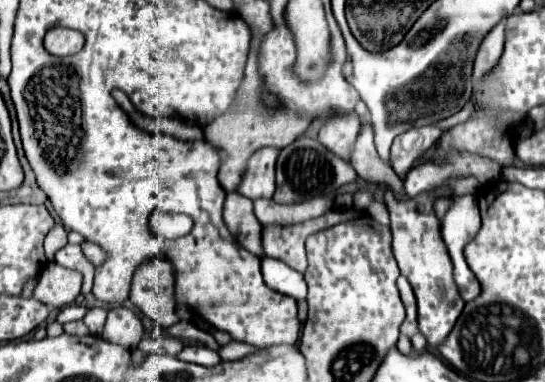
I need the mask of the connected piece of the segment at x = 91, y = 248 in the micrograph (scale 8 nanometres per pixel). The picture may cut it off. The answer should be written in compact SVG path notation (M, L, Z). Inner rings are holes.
M85 241L81 247L83 247L83 253L85 253L85 255L87 255L91 261L93 261L93 265L95 265L95 267L97 267L97 265L99 265L99 263L105 259L105 255L103 255L103 249L99 249L95 243L89 243L89 241Z

